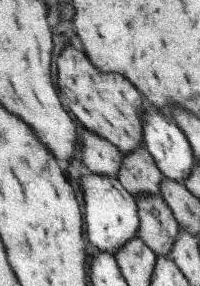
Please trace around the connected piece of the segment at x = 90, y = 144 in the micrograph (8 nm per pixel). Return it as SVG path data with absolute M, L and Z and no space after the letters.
M83 130L83 163L91 173L118 177L122 164L122 153L105 138L94 131Z

